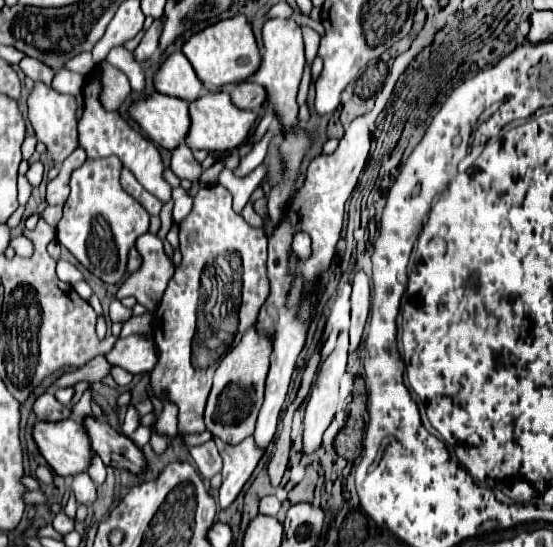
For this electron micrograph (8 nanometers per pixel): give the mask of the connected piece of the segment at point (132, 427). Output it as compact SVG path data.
M129 404L124 423L121 426L122 432L125 436L130 435L140 426L140 415L137 413L134 405Z

